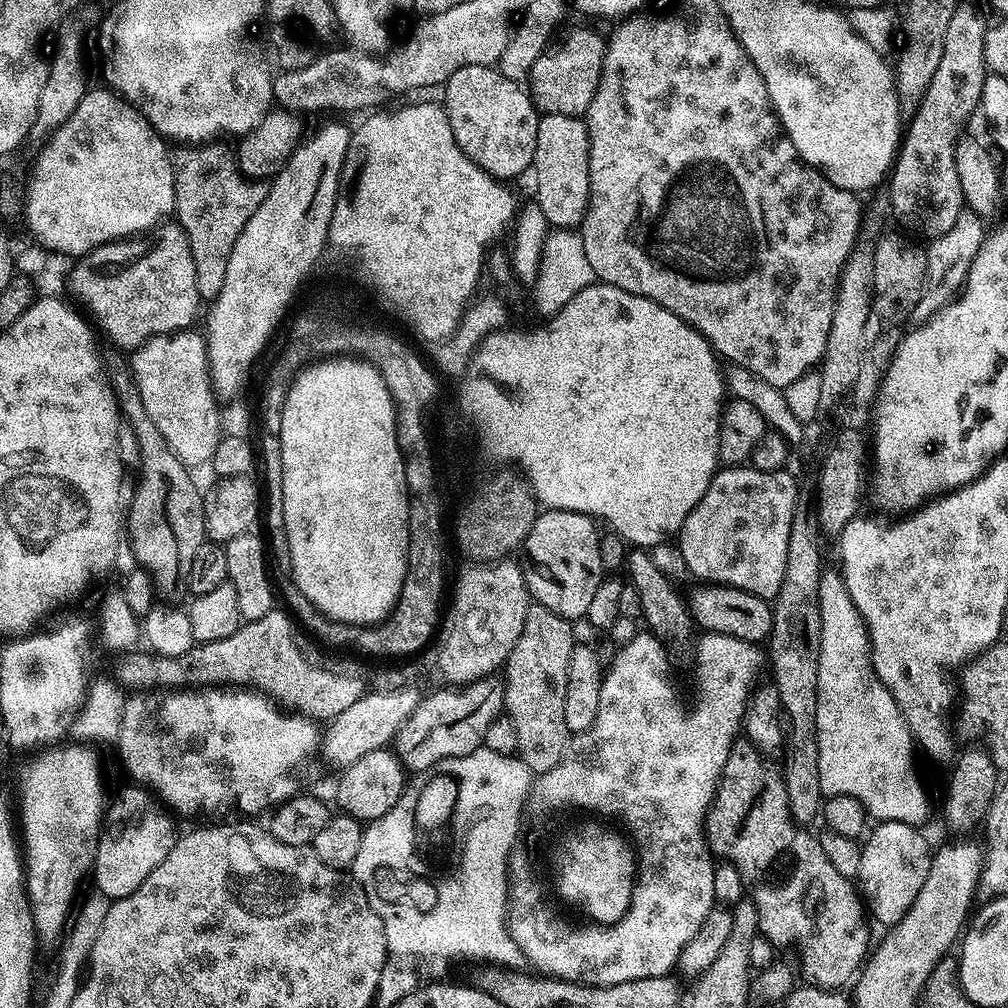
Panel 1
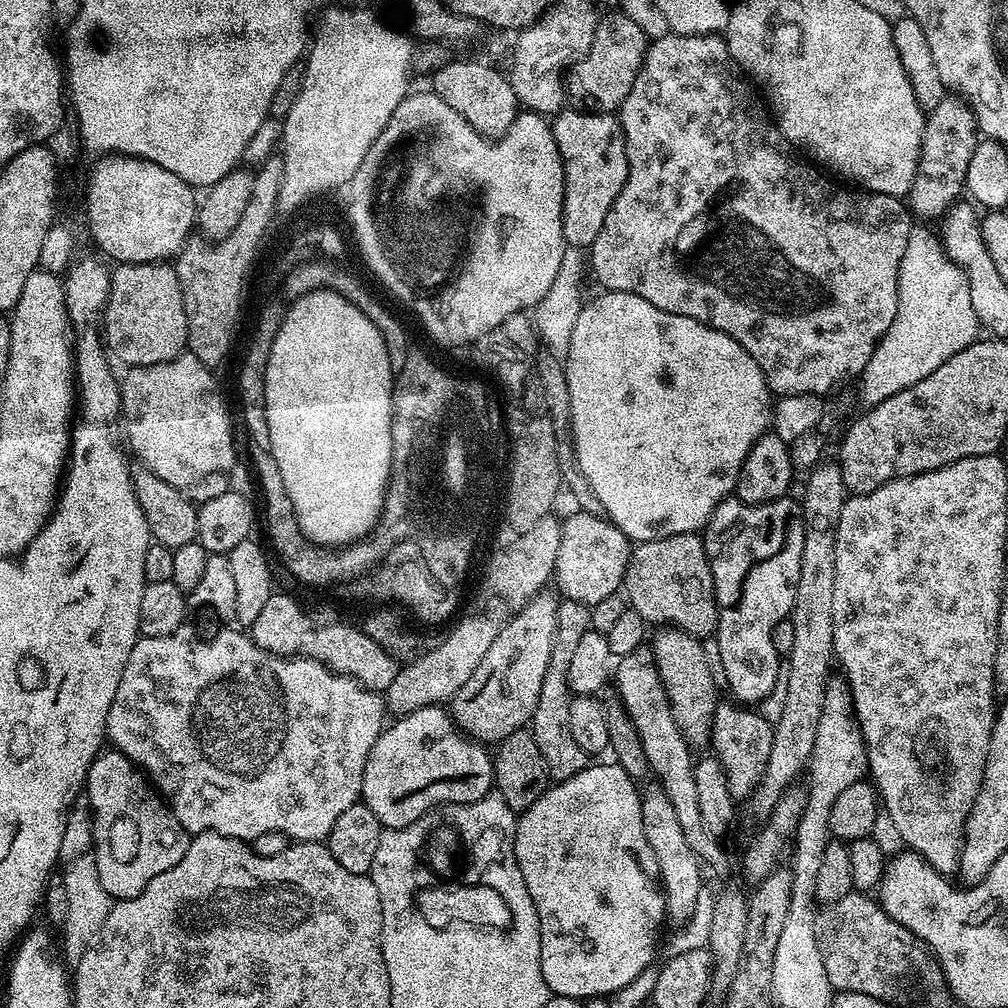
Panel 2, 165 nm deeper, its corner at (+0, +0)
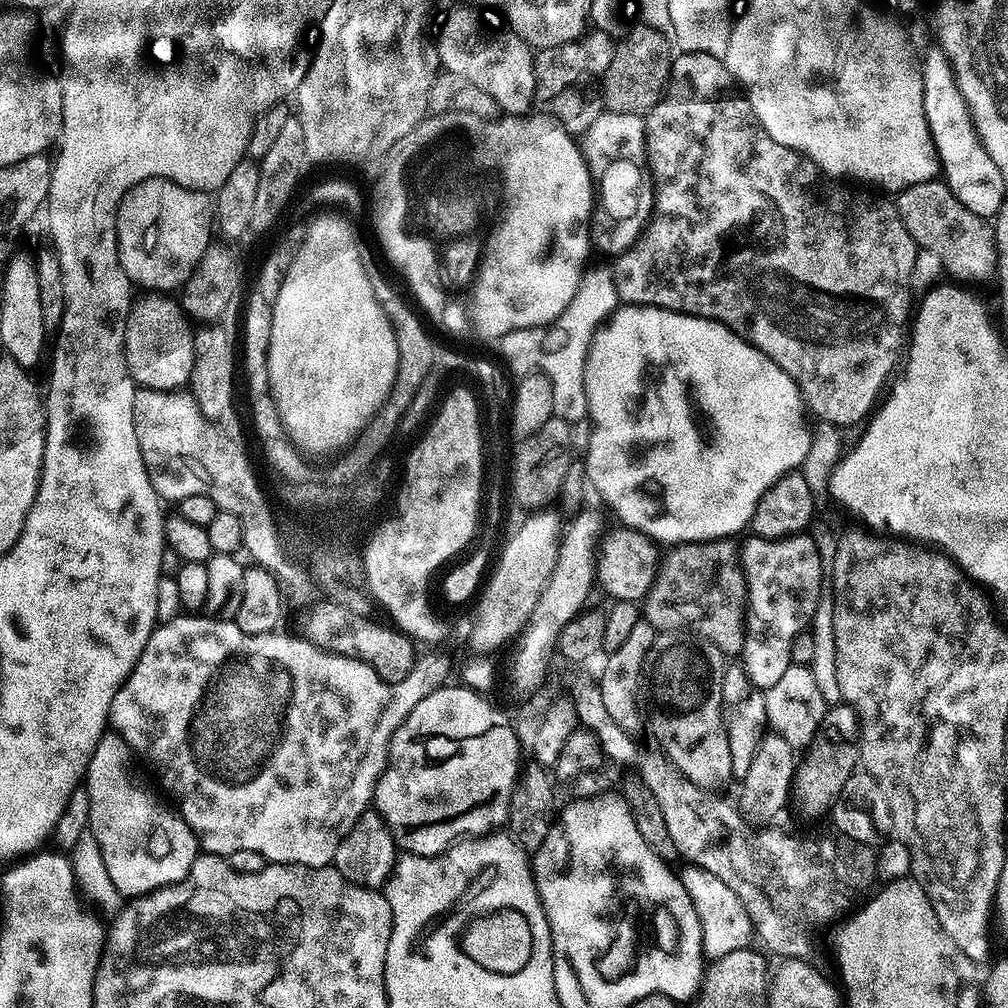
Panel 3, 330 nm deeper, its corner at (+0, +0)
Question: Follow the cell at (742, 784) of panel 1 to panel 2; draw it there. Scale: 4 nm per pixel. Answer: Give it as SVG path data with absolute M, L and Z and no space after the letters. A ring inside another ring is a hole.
M739 702L717 703L713 714L710 748L726 776L732 799L743 802L751 797L760 786L766 770L766 758L770 758L770 742L773 725L760 716L759 711Z

